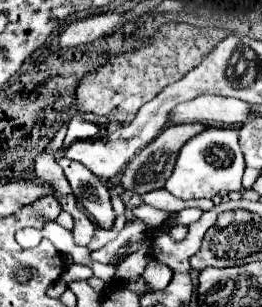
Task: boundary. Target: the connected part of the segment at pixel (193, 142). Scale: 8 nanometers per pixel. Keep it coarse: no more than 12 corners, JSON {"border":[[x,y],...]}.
{"border":[[205,128],[179,150],[165,188],[181,200],[241,190],[235,128]]}

